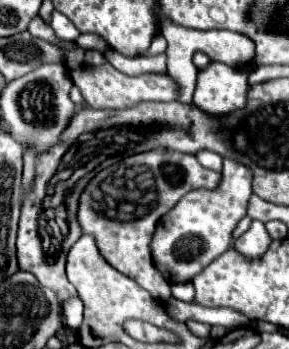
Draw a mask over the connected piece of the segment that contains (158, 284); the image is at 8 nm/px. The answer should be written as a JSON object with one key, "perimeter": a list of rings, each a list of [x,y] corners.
{"perimeter":[[[165,148],[133,154],[113,164],[111,168],[101,170],[87,184],[79,200],[79,224],[83,228],[83,234],[95,236],[99,252],[109,260],[109,264],[113,264],[113,268],[133,278],[139,286],[151,292],[153,298],[167,302],[173,298],[171,284],[163,280],[163,274],[155,268],[151,256],[150,242],[156,224],[173,206],[173,202],[177,202],[192,190],[199,188],[215,190],[219,182],[221,172],[211,172],[203,168],[193,154],[183,154]]]}

